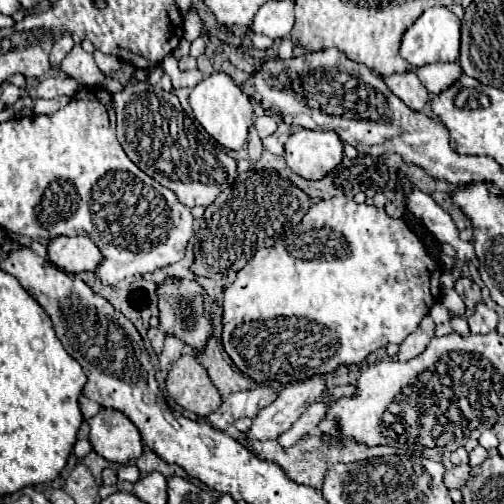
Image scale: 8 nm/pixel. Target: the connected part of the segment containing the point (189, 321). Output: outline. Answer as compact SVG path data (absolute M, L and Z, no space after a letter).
M165 278L157 284L159 298L159 330L165 336L175 336L187 344L197 356L205 352L207 340L213 334L213 300L195 280Z

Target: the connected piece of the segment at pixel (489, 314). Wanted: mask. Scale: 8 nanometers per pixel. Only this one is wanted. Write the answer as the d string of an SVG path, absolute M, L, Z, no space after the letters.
M479 304L477 310L469 316L469 328L471 328L471 334L487 334L487 332L493 332L495 326L497 326L497 312L491 310L489 306L485 304Z

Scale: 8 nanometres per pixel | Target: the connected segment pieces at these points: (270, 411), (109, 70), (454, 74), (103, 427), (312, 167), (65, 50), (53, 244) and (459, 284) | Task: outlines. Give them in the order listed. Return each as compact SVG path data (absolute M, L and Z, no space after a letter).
M313 376L305 382L295 382L285 386L277 400L253 418L251 428L245 432L249 440L267 440L279 438L291 428L291 424L307 410L309 404L319 400L325 392L325 382L321 376Z
M97 50L93 56L95 56L95 62L97 62L99 70L101 70L105 76L113 76L113 74L117 74L117 72L121 70L119 58L113 58L113 56L109 56L109 54L101 54L99 50Z
M433 62L417 68L417 76L421 78L421 82L425 82L425 88L431 94L439 94L447 90L453 82L461 78L461 74L463 70L459 62Z
M103 408L89 420L91 446L109 462L125 464L143 454L143 442L137 426L119 410Z
M297 130L285 144L287 166L307 180L321 180L343 160L343 140L335 132Z
M65 34L65 36L61 38L61 42L55 42L55 46L53 46L51 54L49 54L49 60L51 60L51 62L63 60L63 58L71 52L71 48L73 48L73 38L69 38L69 36Z
M57 236L47 242L49 260L69 274L95 272L103 260L103 254L95 242L87 236Z
M459 278L455 282L455 290L465 300L467 310L469 310L467 316L469 316L475 310L475 306L481 302L481 288L479 288L479 284L475 284L471 278Z

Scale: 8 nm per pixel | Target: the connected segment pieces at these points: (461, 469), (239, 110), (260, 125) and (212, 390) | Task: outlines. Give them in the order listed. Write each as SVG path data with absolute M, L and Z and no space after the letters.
M463 464L463 466L453 466L447 470L445 474L445 484L449 486L449 490L455 490L455 488L463 488L467 478L471 474L471 466L469 464Z
M213 72L205 80L201 80L191 96L189 104L197 122L225 148L239 150L247 142L247 130L253 124L253 106L251 100L241 92L241 88L223 72Z
M261 114L261 116L255 118L255 128L257 128L259 136L265 138L265 136L269 136L269 134L273 134L277 130L277 120L273 116Z
M183 354L171 368L171 372L167 374L167 392L169 396L183 406L185 410L201 416L207 416L211 412L215 412L221 406L221 396L217 392L217 388L213 386L213 382L209 380L207 370L199 364L199 360L193 354Z

